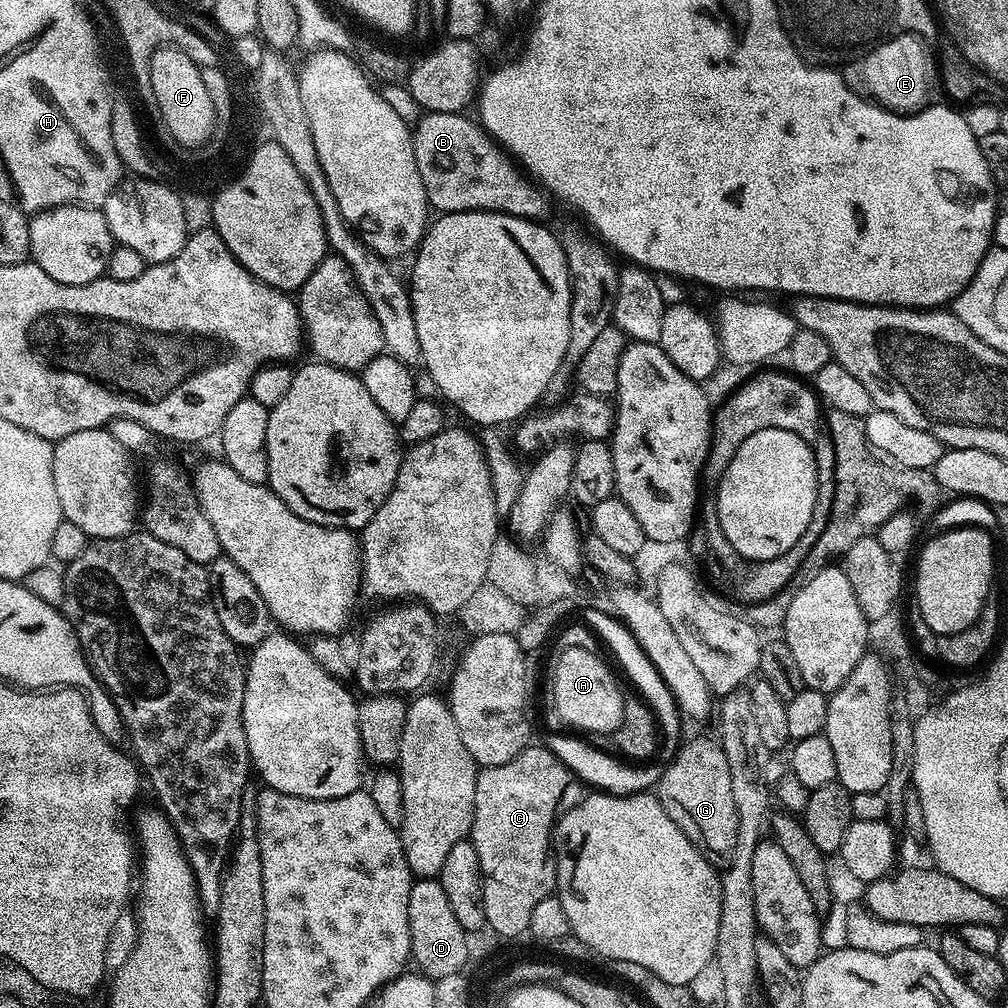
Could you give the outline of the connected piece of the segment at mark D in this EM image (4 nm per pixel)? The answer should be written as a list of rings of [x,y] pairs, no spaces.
[[[416,878],[413,879],[412,889],[410,890],[410,902],[406,906],[406,914],[410,922],[410,938],[412,939],[411,959],[416,960],[415,967],[423,975],[429,978],[439,978],[446,975],[459,973],[464,967],[463,964],[469,963],[469,957],[466,950],[467,932],[454,918],[454,910],[450,907],[450,902],[446,899],[446,890],[442,890],[439,879],[436,878]]]

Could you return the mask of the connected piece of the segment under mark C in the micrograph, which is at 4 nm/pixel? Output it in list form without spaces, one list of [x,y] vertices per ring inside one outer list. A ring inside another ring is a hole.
[[[529,746],[523,752],[518,753],[510,762],[502,766],[490,766],[480,768],[476,773],[476,789],[474,790],[474,818],[472,819],[472,830],[470,839],[474,850],[478,850],[478,862],[480,863],[480,878],[483,880],[482,886],[482,906],[486,910],[486,925],[493,928],[500,938],[506,936],[520,936],[525,931],[531,929],[530,914],[534,914],[534,906],[542,902],[542,898],[553,895],[556,886],[556,861],[554,859],[554,825],[558,819],[556,807],[560,804],[560,799],[568,792],[568,787],[574,784],[574,777],[568,771],[568,767],[556,757],[547,746]]]

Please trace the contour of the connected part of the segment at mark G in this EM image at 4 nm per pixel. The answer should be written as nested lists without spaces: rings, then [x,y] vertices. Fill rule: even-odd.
[[[696,736],[680,744],[675,755],[668,760],[669,764],[663,765],[658,799],[666,814],[670,814],[670,818],[686,834],[686,838],[690,838],[692,844],[713,857],[728,858],[738,835],[738,810],[734,806],[733,791],[730,790],[726,754],[721,745],[712,740]]]

